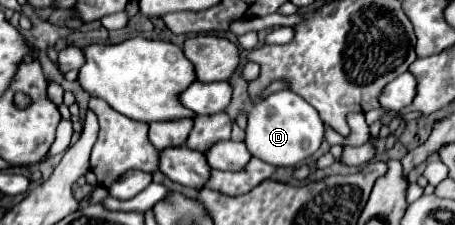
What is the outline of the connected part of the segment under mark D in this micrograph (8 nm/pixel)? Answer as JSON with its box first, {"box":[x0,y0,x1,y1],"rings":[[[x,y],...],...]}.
{"box":[245,91,323,167],"rings":[[[277,91],[249,111],[245,145],[249,153],[275,167],[291,167],[313,155],[323,141],[323,121],[313,105],[293,91]]]}

